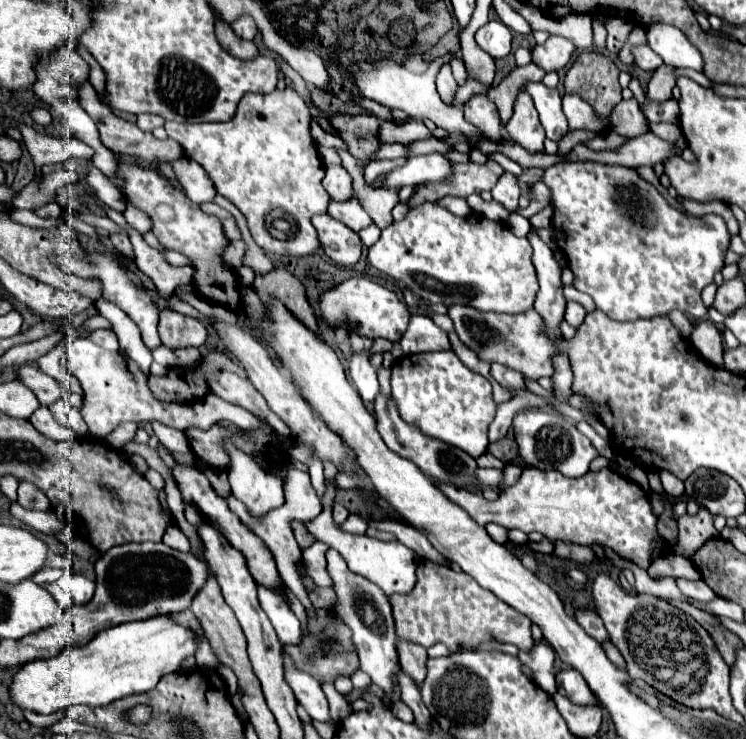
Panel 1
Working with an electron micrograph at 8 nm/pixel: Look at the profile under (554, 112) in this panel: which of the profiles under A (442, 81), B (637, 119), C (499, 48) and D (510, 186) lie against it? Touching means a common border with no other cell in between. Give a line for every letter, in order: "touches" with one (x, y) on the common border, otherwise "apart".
A: apart
B: apart
C: apart
D: apart

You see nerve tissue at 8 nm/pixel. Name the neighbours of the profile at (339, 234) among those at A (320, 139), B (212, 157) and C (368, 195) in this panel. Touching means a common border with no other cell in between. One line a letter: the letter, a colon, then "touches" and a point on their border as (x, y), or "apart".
A: apart
B: touches (316, 229)
C: apart

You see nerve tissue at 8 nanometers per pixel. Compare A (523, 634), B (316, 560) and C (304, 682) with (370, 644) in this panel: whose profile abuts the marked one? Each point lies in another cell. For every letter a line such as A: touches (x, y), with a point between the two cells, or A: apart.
A: touches (392, 616)
B: touches (326, 569)
C: apart

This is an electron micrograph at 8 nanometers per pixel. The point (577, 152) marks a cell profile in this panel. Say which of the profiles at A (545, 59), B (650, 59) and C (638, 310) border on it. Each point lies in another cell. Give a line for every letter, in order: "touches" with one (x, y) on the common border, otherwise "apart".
A: apart
B: apart
C: touches (601, 162)

